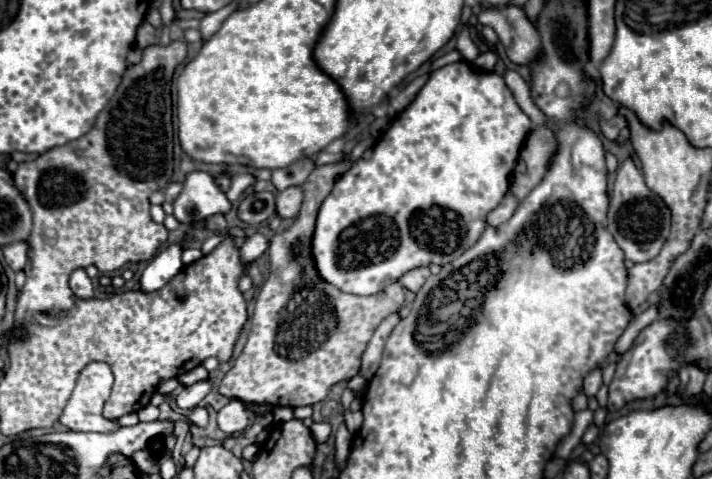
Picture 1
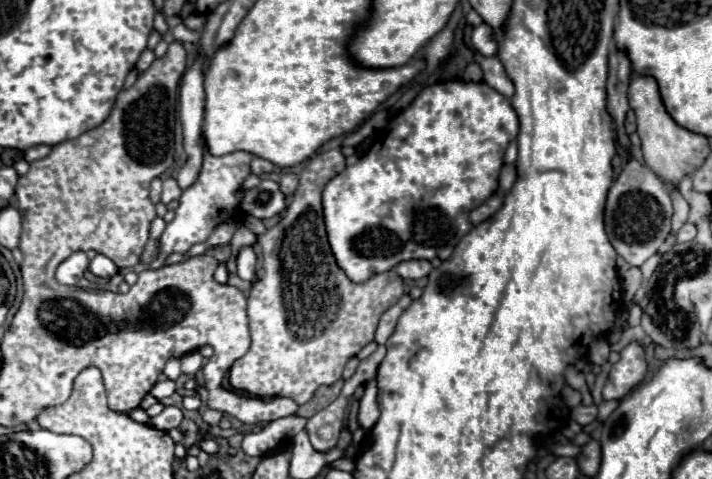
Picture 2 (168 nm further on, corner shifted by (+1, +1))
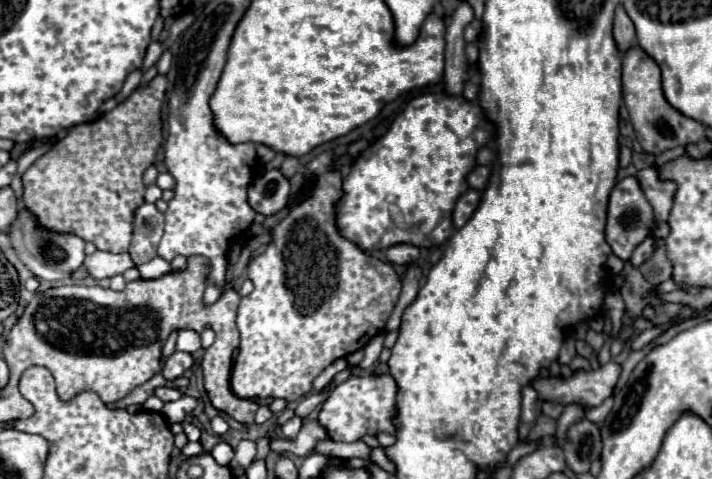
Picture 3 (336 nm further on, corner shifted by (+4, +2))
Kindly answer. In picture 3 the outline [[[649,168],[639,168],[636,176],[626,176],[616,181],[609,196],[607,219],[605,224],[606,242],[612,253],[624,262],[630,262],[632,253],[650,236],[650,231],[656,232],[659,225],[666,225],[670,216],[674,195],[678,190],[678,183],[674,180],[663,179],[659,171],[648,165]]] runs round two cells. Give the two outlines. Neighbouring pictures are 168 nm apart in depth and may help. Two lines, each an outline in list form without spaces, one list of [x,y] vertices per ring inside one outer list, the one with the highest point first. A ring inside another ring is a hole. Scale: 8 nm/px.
[[[648,166],[649,168],[646,168],[646,170],[642,170],[642,167],[640,167],[637,177],[641,182],[642,189],[644,189],[646,199],[649,199],[650,204],[654,207],[658,225],[666,225],[674,195],[678,190],[678,183],[674,180],[663,179],[655,167]]]
[[[637,175],[626,176],[626,178],[616,181],[609,196],[605,224],[606,242],[610,245],[612,253],[624,262],[629,263],[634,250],[638,249],[638,246],[641,246],[642,242],[650,236],[651,230],[656,232],[658,226],[654,207],[650,204],[649,199],[646,199]]]

